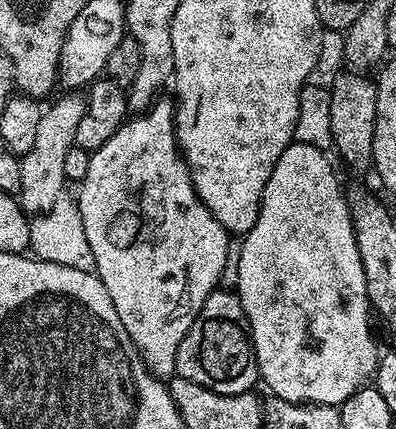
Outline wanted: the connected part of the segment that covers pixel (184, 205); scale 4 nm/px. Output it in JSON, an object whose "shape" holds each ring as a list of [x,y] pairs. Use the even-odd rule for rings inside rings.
{"shape":[[[156,99],[151,102],[146,111],[128,116],[123,126],[117,131],[117,135],[112,135],[101,148],[91,153],[89,171],[85,171],[85,179],[78,182],[77,185],[77,189],[79,189],[77,202],[82,226],[85,229],[90,250],[93,251],[93,258],[96,260],[94,272],[101,279],[105,291],[109,291],[109,299],[113,299],[113,308],[116,309],[117,316],[121,318],[121,323],[125,323],[125,331],[129,331],[129,339],[133,339],[145,367],[153,376],[170,379],[176,376],[175,360],[177,359],[177,347],[181,347],[181,339],[185,339],[189,327],[193,327],[193,319],[197,319],[207,296],[216,292],[217,286],[222,282],[229,234],[207,210],[205,203],[199,198],[193,187],[191,172],[187,170],[187,163],[183,160],[182,153],[179,152],[179,140],[175,138],[175,101],[163,100]]]}

